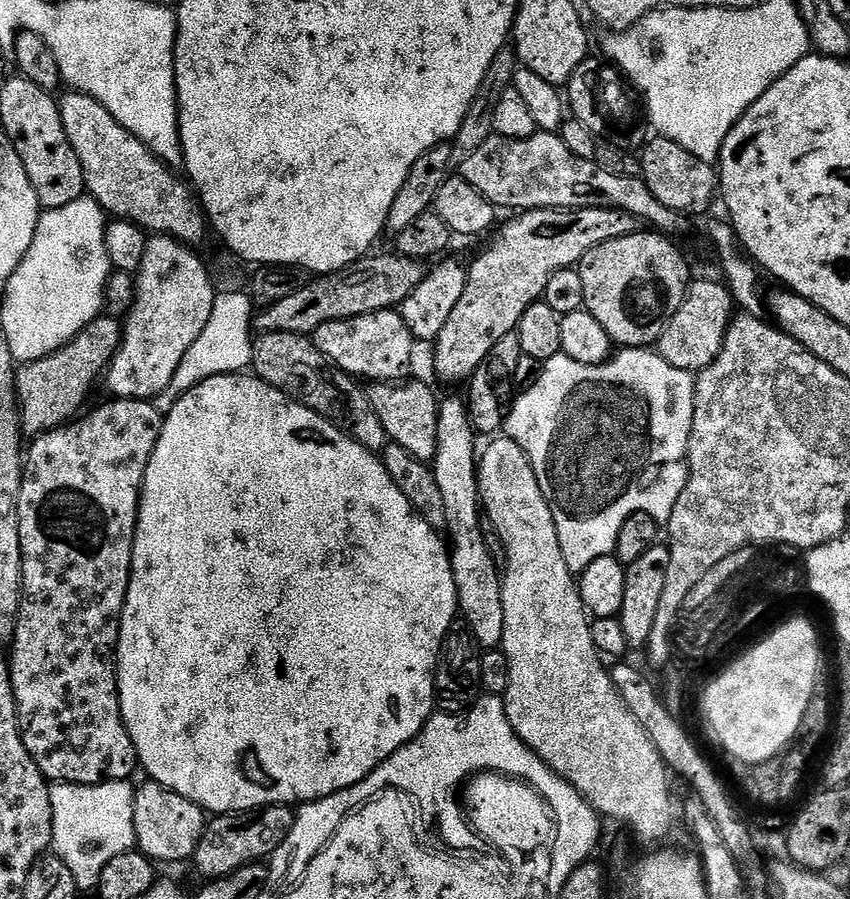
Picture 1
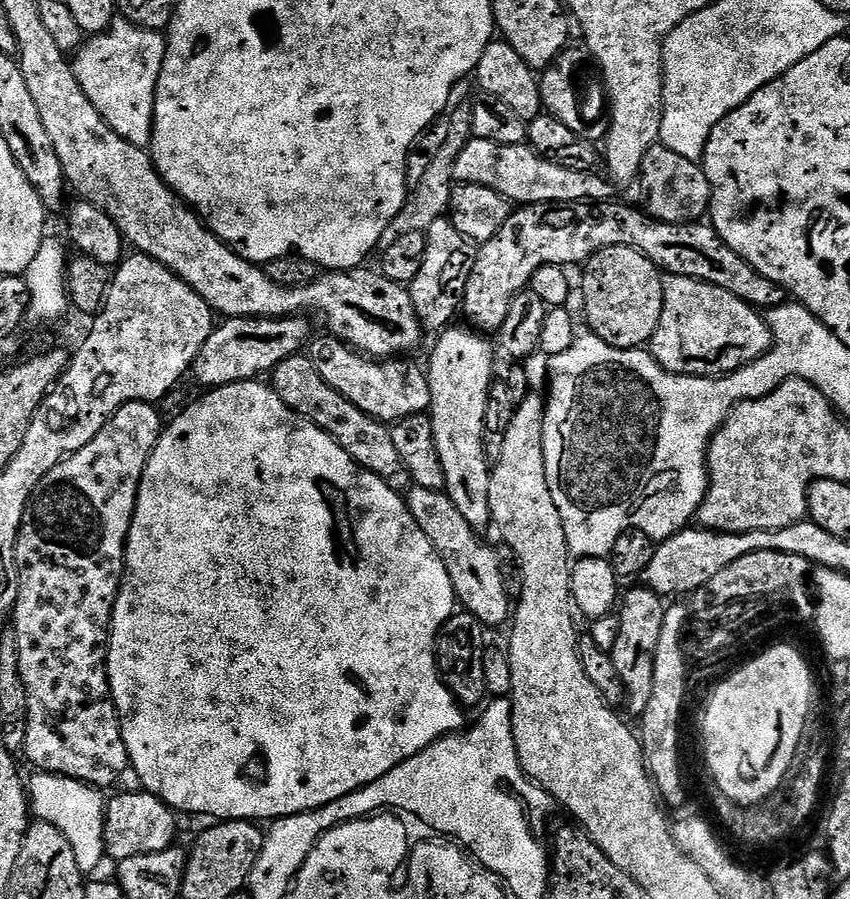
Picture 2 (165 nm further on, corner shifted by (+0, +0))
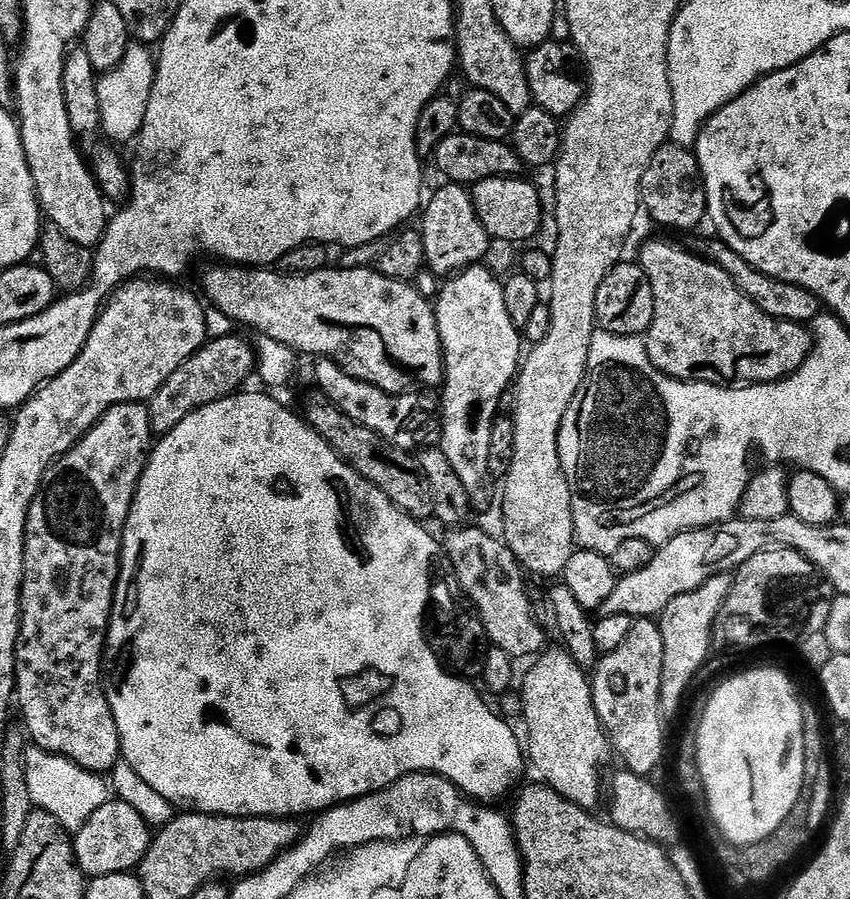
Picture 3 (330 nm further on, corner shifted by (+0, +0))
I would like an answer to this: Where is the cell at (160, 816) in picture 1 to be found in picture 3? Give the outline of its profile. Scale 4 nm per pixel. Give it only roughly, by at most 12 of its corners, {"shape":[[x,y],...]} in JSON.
{"shape":[[110,798],[74,833],[88,878],[139,869],[153,829]]}

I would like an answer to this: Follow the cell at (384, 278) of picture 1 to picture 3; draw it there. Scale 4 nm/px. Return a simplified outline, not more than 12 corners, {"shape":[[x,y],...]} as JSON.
{"shape":[[209,339],[147,401],[157,437],[245,387],[256,350]]}

